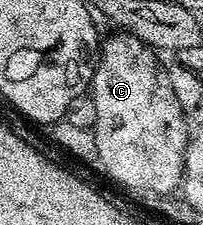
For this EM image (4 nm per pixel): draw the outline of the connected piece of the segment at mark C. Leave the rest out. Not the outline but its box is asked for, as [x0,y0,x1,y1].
[91,32,185,196]

